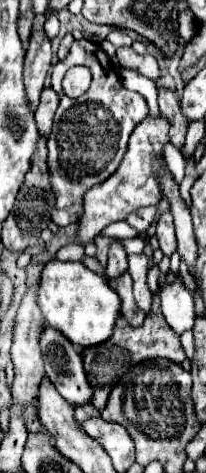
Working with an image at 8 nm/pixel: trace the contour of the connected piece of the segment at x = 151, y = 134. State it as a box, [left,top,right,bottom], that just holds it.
[77,116,169,246]

